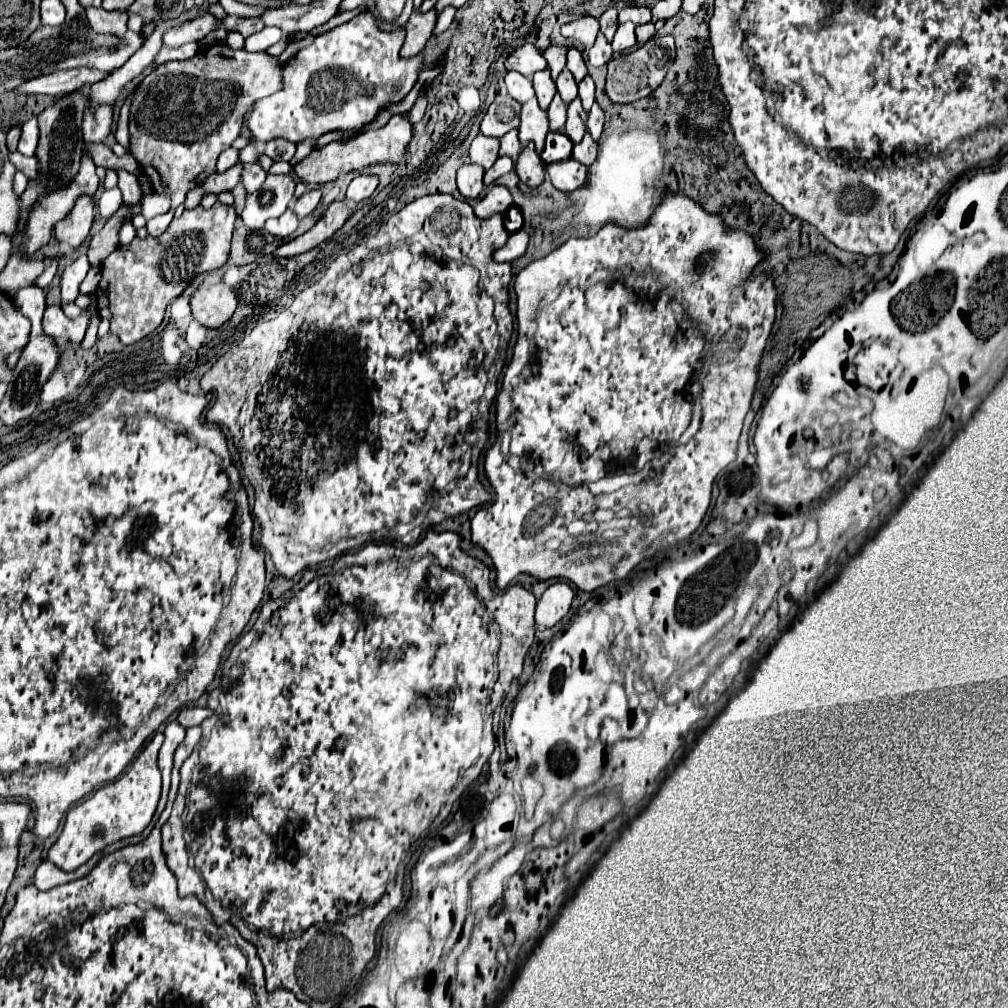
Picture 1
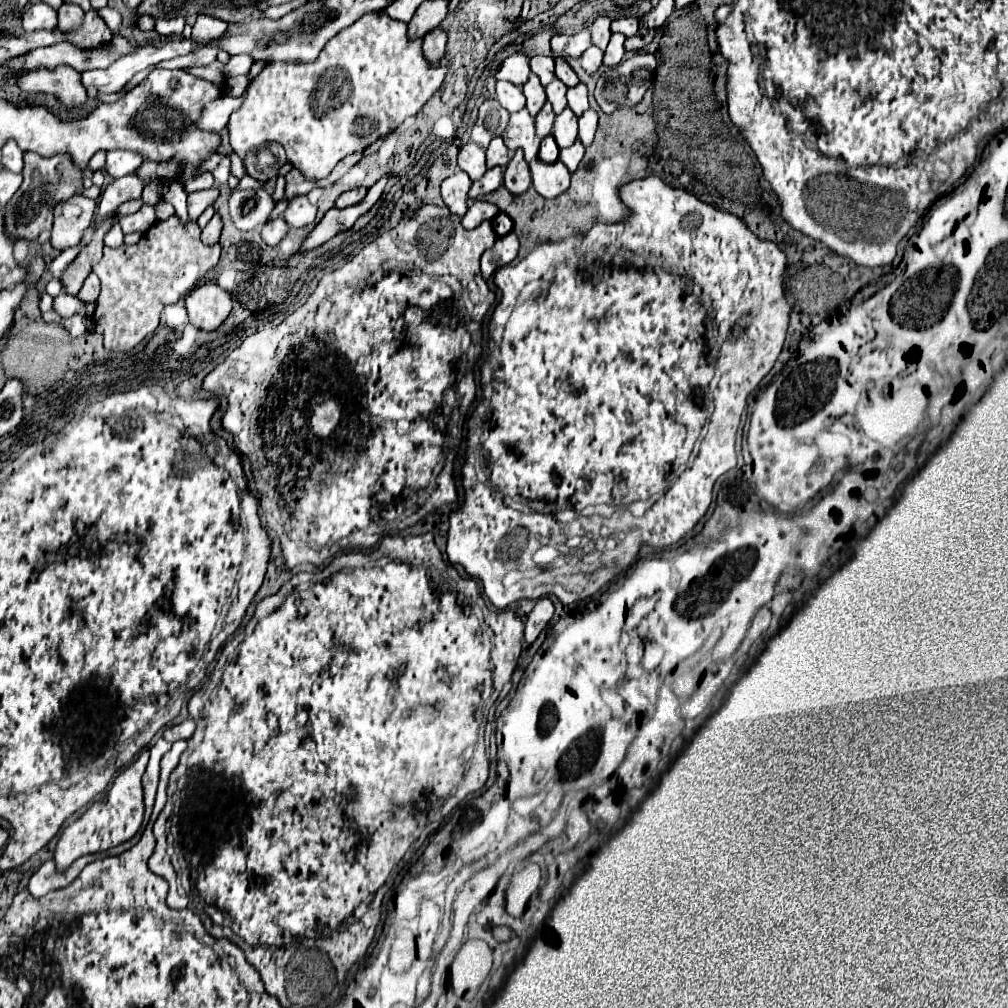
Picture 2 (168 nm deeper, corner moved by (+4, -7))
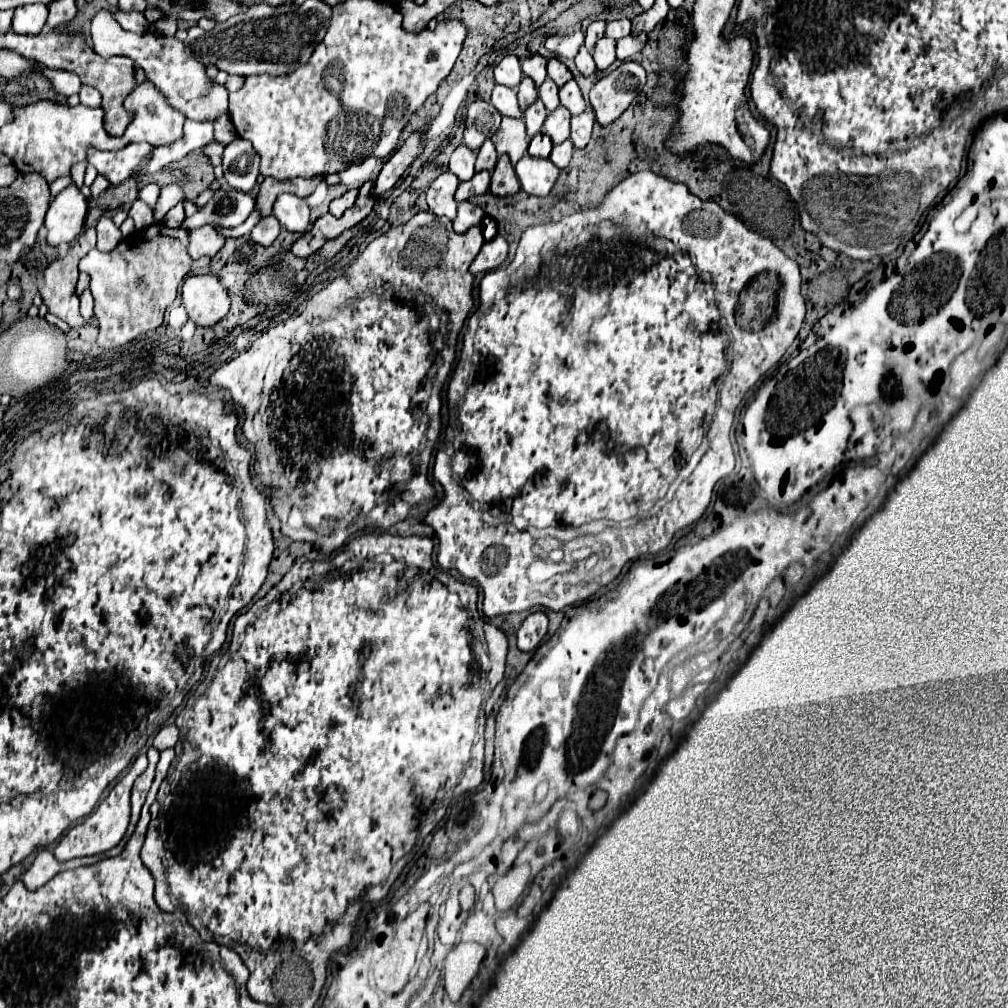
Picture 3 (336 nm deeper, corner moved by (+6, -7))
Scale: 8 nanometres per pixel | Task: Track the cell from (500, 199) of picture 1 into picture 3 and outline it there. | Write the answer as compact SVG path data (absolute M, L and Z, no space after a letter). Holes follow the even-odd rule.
M459 202L459 214L453 220L453 228L457 232L467 232L471 226L479 224L483 220L483 216L485 216L485 212L481 206L471 204L471 202Z

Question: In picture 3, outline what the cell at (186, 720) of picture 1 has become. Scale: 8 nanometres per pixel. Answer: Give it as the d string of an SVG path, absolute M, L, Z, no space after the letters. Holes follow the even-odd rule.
M169 724L159 730L159 734L153 740L153 746L165 750L165 748L173 748L177 742L179 742L179 728L175 724Z

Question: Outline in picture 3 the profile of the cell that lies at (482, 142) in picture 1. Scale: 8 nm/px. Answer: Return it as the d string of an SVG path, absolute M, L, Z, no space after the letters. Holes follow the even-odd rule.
M465 144L457 146L453 156L451 156L451 162L449 162L449 170L453 174L457 174L459 180L471 180L475 176L475 160L477 160L477 154L467 148Z

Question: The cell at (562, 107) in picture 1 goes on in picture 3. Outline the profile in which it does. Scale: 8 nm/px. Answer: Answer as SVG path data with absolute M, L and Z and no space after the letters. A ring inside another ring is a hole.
M537 100L535 104L531 104L529 110L523 112L523 120L527 124L527 136L529 138L533 138L535 134L539 134L541 128L543 128L543 124L545 124L545 120L547 120L547 110L545 110L543 102Z

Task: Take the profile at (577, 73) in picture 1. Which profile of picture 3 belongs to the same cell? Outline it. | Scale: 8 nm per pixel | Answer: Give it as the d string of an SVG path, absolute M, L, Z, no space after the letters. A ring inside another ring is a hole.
M551 58L549 60L549 64L547 64L547 74L549 74L549 78L557 84L557 86L563 86L563 84L567 84L573 76L571 76L571 72L569 72L569 68L565 66L565 64L561 64L557 58Z

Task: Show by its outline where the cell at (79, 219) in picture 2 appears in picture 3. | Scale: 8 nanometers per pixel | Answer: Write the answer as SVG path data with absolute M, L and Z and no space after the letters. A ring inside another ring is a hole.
M77 186L65 188L51 200L51 206L45 216L47 244L61 246L71 244L85 228L85 216L89 210L87 198Z

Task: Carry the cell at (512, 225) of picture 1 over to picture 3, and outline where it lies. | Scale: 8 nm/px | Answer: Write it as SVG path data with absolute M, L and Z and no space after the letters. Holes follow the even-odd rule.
M485 216L481 220L481 230L483 230L483 238L485 240L491 240L491 238L497 236L497 222L491 216Z

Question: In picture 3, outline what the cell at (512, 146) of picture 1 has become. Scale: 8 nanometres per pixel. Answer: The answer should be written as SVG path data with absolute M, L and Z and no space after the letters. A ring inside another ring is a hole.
M491 140L483 142L483 146L479 148L477 152L477 164L475 164L475 170L481 172L481 170L495 170L497 166L497 150L495 150L495 144Z

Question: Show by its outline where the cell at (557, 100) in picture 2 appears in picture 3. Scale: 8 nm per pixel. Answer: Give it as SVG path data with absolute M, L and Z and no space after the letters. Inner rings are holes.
M547 78L541 86L539 86L539 98L543 100L543 104L547 106L547 112L553 112L559 106L559 88L557 84Z

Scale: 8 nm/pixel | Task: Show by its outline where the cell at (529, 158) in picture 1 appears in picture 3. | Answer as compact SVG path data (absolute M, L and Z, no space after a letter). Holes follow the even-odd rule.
M503 154L491 176L491 192L495 196L511 196L511 194L517 194L519 190L521 190L521 184L515 174L515 168L507 158L507 154Z

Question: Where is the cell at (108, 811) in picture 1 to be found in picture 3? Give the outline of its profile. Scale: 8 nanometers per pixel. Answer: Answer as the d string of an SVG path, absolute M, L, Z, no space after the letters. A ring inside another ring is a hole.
M139 754L131 766L131 770L111 788L111 792L107 794L105 800L101 800L101 804L77 826L73 826L55 846L53 854L59 862L71 860L71 858L79 858L79 856L93 856L105 850L111 850L113 846L117 846L121 842L121 838L125 836L127 828L129 828L129 820L131 820L131 788L135 778L145 772L147 768L147 754Z

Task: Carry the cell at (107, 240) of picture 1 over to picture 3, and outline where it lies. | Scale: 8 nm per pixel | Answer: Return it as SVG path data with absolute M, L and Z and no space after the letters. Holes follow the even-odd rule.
M87 228L69 248L65 258L59 258L43 272L45 286L39 290L49 312L65 320L71 328L81 328L85 318L79 314L79 296L75 294L79 278L79 260L95 246L95 228Z

